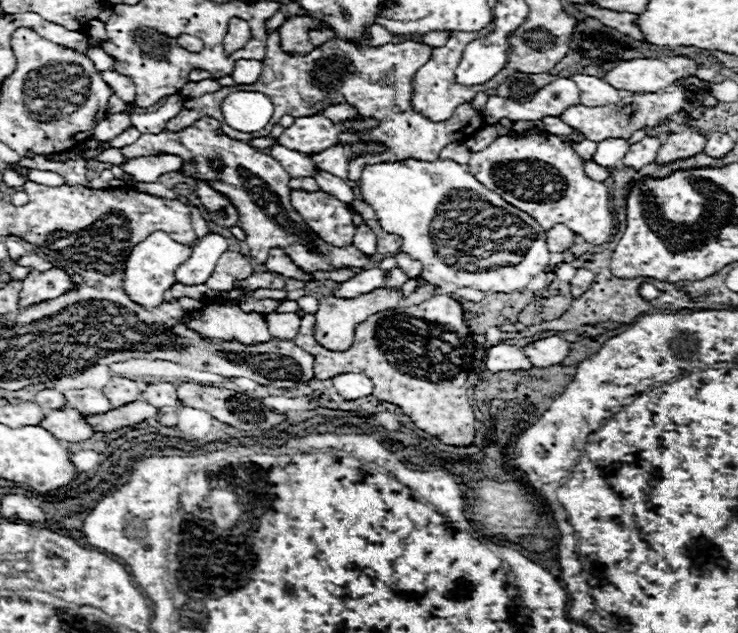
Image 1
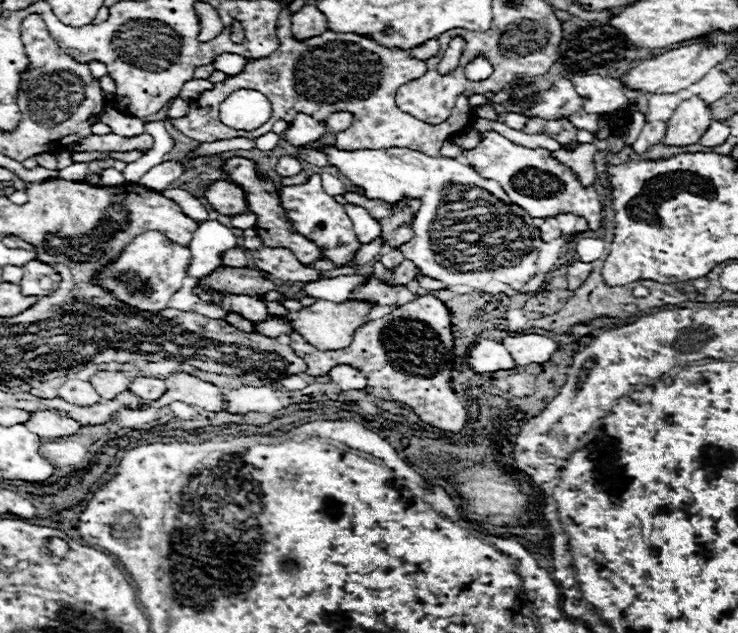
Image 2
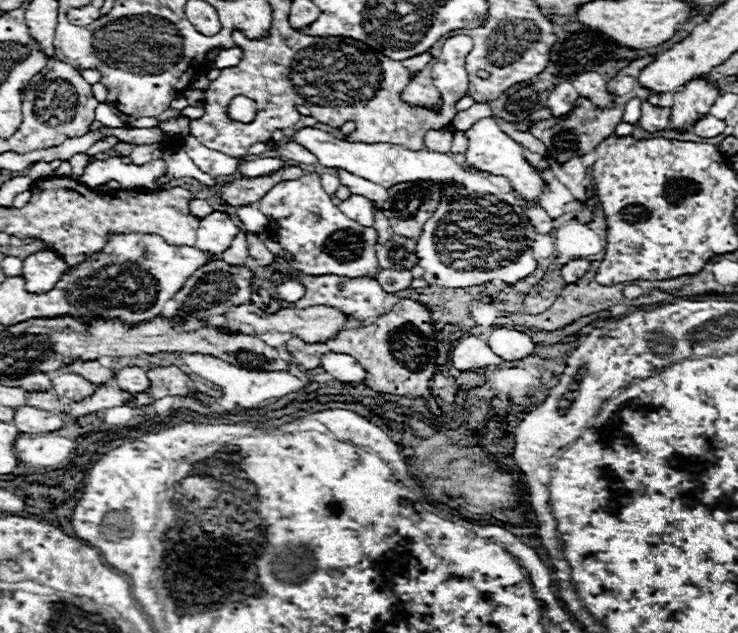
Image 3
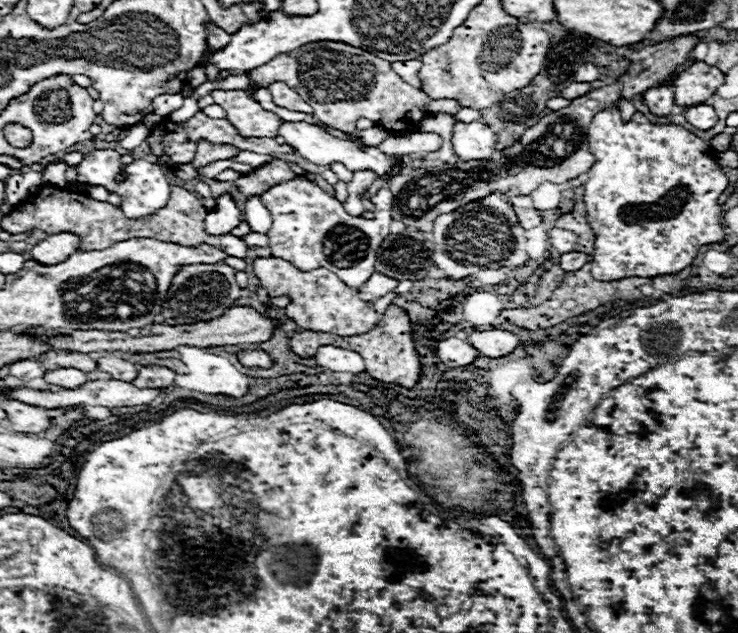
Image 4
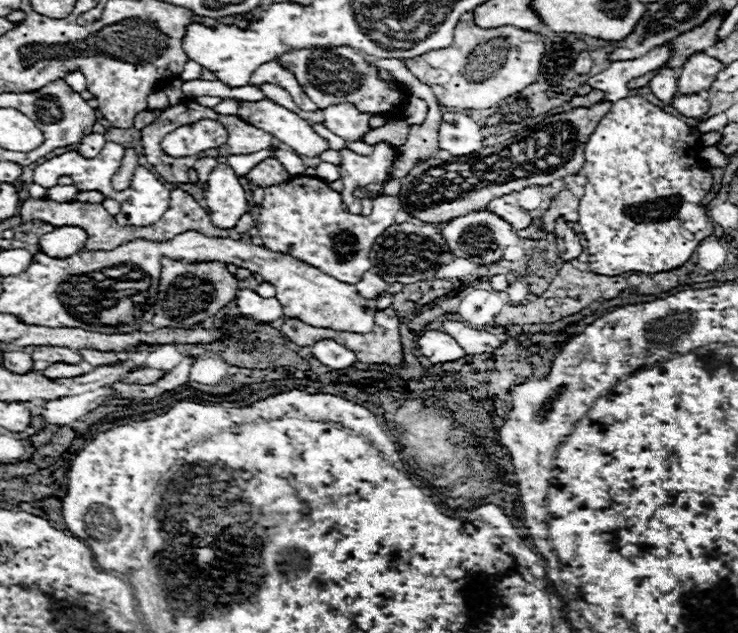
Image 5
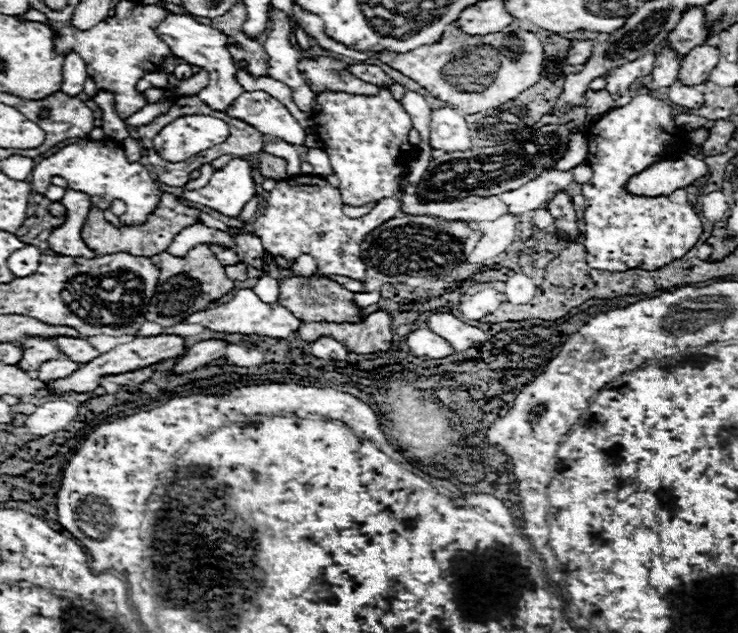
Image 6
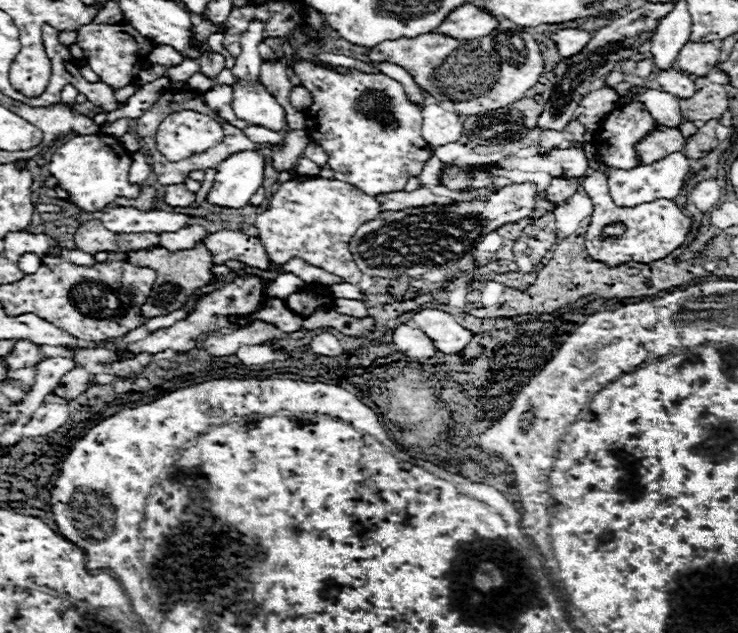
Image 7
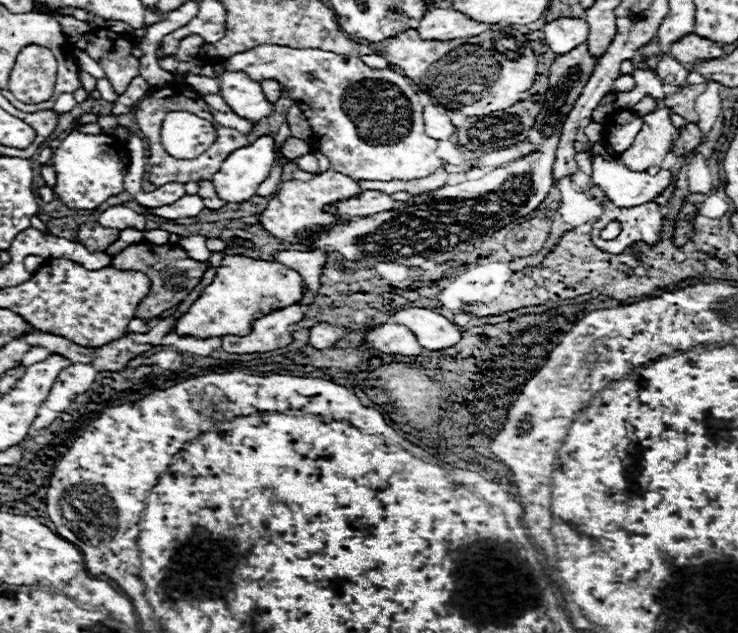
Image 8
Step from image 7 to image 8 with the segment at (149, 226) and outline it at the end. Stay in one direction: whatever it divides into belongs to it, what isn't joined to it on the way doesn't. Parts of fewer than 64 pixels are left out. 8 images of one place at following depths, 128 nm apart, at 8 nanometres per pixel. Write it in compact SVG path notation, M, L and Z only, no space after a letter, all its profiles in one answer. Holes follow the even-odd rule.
M112 206L108 208L106 212L100 214L100 224L108 226L108 228L138 228L138 230L144 230L144 216L142 214L136 214L134 210L130 208L124 208L124 206Z

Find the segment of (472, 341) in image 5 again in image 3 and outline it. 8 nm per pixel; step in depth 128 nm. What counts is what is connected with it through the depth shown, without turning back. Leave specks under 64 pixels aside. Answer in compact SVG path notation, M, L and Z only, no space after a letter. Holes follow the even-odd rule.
M494 328L486 336L486 344L496 356L502 356L502 360L520 360L532 354L532 348L536 346L530 336L510 328Z

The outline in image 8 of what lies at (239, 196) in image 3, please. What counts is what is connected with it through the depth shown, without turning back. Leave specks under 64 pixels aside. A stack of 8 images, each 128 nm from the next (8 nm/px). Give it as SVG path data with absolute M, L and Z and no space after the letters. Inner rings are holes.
M288 138L282 144L282 154L288 160L294 160L298 156L304 156L304 152L310 152L310 146L304 140L300 140L300 138Z

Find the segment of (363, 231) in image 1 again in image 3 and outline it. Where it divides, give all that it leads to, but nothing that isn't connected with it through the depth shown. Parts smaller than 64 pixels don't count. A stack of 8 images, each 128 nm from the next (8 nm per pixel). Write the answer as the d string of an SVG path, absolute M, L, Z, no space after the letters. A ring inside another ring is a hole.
M352 194L348 200L340 202L338 206L348 218L356 220L358 224L368 224L372 226L374 224L374 214L372 214L372 202L364 196L358 196L358 194Z

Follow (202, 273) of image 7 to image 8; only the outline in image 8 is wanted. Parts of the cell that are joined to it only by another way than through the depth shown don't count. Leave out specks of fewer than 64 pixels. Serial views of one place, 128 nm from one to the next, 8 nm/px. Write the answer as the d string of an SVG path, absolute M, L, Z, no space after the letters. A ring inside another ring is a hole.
M150 242L132 244L132 246L124 248L122 252L118 252L116 256L112 256L114 260L110 264L116 270L144 272L150 278L150 284L152 284L150 294L136 308L136 318L140 318L140 320L158 318L164 310L178 306L190 294L190 290L194 290L194 286L202 280L206 268L208 268L204 262L196 262L196 260L188 258L188 254L182 248L146 248L146 246L156 246L156 244L150 244Z

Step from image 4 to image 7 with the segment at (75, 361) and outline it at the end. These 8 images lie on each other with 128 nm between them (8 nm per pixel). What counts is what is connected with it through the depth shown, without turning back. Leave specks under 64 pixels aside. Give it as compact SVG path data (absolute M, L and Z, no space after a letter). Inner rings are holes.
M18 340L12 348L12 352L8 356L4 356L4 362L6 362L6 368L10 368L10 370L36 366L40 362L38 360L38 346L28 340Z

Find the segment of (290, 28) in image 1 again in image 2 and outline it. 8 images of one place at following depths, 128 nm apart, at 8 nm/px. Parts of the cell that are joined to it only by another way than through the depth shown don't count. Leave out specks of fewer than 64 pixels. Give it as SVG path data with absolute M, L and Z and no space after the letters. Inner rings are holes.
M304 6L292 14L292 34L296 38L312 38L326 30L326 18L316 6Z

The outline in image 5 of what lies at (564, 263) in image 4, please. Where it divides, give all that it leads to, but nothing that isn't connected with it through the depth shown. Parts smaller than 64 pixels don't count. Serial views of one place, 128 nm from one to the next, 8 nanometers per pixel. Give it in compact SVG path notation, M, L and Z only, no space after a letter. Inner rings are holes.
M564 218L556 220L554 234L556 234L556 244L558 244L558 252L560 252L562 260L572 260L582 252L576 232L568 226L568 222Z

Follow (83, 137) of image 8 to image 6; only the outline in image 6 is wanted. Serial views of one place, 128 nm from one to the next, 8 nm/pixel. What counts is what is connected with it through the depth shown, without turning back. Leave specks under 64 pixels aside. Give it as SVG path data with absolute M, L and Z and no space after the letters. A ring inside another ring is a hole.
M104 138L100 142L80 140L78 144L64 146L50 158L44 158L32 172L32 190L44 194L50 186L52 176L62 176L72 190L88 194L90 204L100 210L106 210L112 200L120 198L126 204L126 214L120 216L124 224L142 224L158 204L160 190L150 178L148 170L140 162L128 162L120 142L110 138Z

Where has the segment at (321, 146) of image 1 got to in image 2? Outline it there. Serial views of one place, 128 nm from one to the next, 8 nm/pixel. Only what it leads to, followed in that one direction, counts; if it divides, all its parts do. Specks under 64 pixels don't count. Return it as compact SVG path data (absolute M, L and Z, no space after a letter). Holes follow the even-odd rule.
M298 114L290 128L286 130L286 142L292 146L306 146L310 142L316 142L326 132L324 122L316 122L308 114Z

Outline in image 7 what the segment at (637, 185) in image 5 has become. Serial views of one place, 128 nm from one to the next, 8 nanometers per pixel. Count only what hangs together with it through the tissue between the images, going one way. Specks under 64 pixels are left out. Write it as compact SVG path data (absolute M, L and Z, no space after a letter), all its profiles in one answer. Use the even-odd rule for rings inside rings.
M630 102L622 108L612 110L592 140L596 150L614 168L634 168L638 166L634 144L654 128L654 118L646 112L644 104ZM594 172L582 182L582 188L594 202L592 222L586 232L586 248L594 260L606 264L620 264L620 262L654 262L668 256L676 250L684 240L688 230L692 228L692 218L688 218L672 200L656 200L648 204L640 204L636 208L618 208L610 198L610 190L606 184L606 176L602 172ZM610 222L624 222L626 232L620 238L600 238L600 232Z

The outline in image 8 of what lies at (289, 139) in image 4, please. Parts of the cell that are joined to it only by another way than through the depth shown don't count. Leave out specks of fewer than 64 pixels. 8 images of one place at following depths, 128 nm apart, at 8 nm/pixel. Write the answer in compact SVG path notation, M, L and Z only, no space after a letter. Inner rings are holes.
M222 72L220 96L238 116L246 120L260 120L270 116L274 110L274 104L264 98L260 84L250 80L244 72Z

